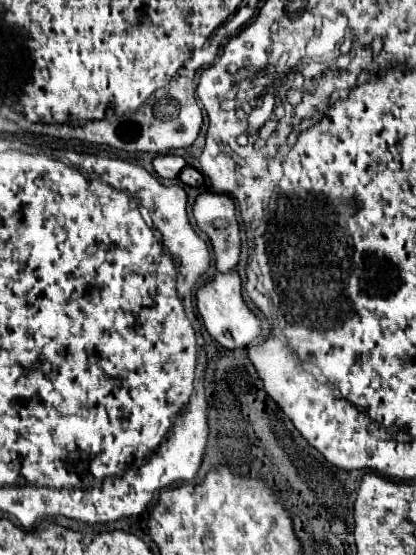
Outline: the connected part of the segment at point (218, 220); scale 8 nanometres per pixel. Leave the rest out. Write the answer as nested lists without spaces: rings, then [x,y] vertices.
[[[200,193],[194,203],[194,217],[210,237],[216,269],[228,273],[240,261],[240,227],[234,201],[224,193]]]

